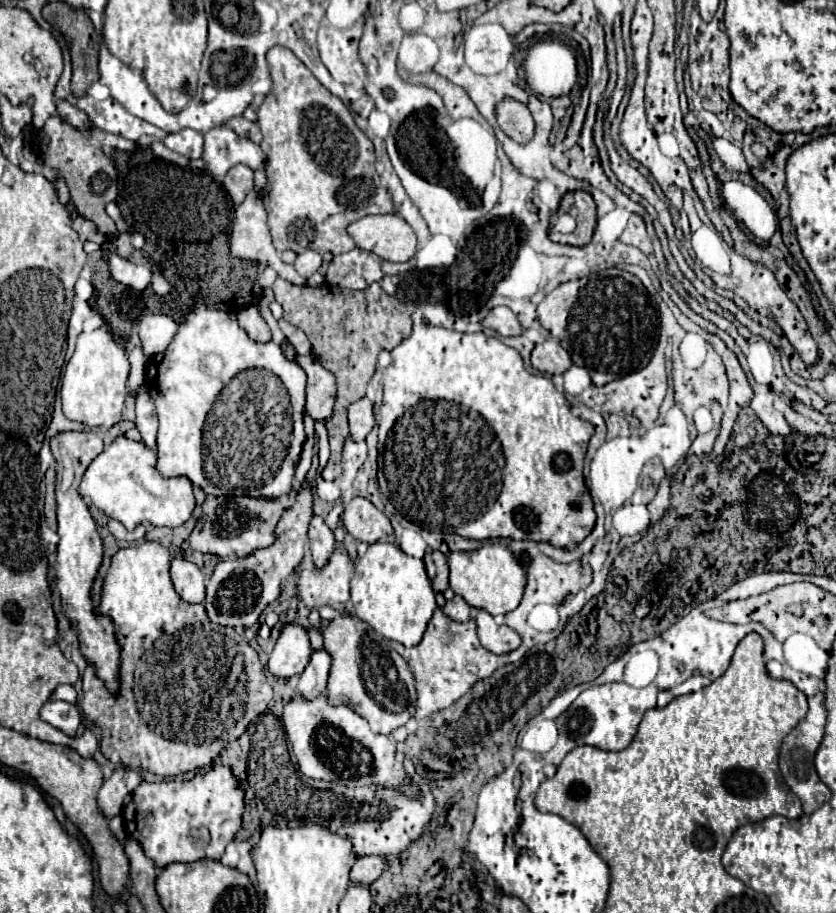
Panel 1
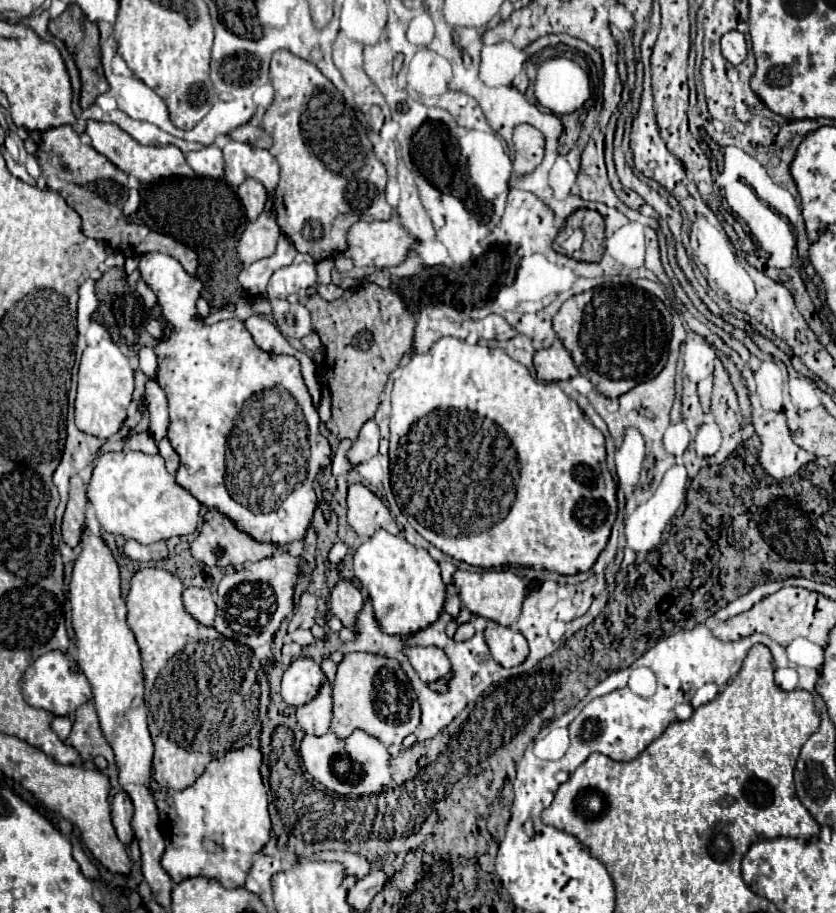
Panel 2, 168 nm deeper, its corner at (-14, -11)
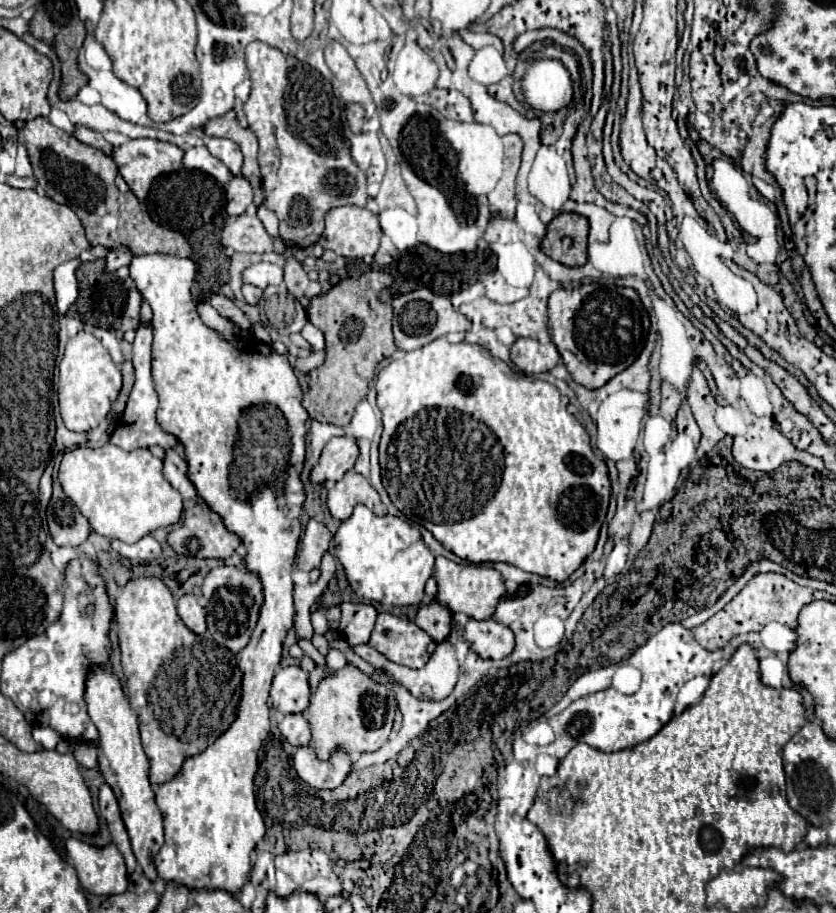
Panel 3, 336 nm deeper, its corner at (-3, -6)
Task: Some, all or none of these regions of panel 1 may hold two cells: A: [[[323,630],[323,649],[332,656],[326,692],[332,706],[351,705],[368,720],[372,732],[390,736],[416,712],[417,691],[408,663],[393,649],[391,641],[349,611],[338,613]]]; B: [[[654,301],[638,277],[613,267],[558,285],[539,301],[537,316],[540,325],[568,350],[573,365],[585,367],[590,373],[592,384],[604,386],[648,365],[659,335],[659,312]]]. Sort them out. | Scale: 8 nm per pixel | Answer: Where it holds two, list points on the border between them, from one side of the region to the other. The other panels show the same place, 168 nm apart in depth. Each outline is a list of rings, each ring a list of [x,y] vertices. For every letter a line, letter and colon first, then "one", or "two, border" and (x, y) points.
A: one
B: one

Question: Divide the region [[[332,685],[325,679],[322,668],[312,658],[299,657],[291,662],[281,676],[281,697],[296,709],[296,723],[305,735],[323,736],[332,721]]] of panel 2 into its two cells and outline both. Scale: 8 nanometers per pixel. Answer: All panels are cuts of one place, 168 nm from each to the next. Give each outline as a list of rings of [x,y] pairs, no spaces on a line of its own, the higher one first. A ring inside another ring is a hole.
[[[299,657],[281,676],[281,697],[295,709],[309,704],[319,694],[325,681],[322,668],[312,658]]]
[[[323,682],[319,694],[309,704],[296,709],[296,723],[305,735],[323,736],[332,721],[332,685]]]

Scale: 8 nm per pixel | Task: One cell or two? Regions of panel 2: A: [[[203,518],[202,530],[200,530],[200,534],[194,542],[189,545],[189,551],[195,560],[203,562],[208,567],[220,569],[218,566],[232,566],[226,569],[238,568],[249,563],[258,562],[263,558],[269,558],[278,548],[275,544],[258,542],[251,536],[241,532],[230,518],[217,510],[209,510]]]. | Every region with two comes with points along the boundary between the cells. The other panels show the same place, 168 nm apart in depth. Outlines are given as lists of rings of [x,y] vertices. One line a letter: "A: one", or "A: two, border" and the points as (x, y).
A: one

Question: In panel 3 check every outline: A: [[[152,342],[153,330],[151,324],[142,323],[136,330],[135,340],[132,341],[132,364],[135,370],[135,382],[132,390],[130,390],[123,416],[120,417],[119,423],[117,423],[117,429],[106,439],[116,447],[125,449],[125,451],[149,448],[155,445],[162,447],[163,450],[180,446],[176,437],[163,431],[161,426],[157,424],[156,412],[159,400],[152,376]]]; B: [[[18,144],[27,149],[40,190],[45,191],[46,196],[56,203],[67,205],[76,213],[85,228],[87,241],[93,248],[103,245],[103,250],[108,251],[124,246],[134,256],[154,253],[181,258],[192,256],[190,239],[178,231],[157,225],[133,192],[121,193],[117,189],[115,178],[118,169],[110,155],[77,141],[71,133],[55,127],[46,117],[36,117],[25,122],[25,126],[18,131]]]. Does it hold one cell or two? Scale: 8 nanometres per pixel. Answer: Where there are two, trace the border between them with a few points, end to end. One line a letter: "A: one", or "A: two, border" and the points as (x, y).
A: one
B: one

